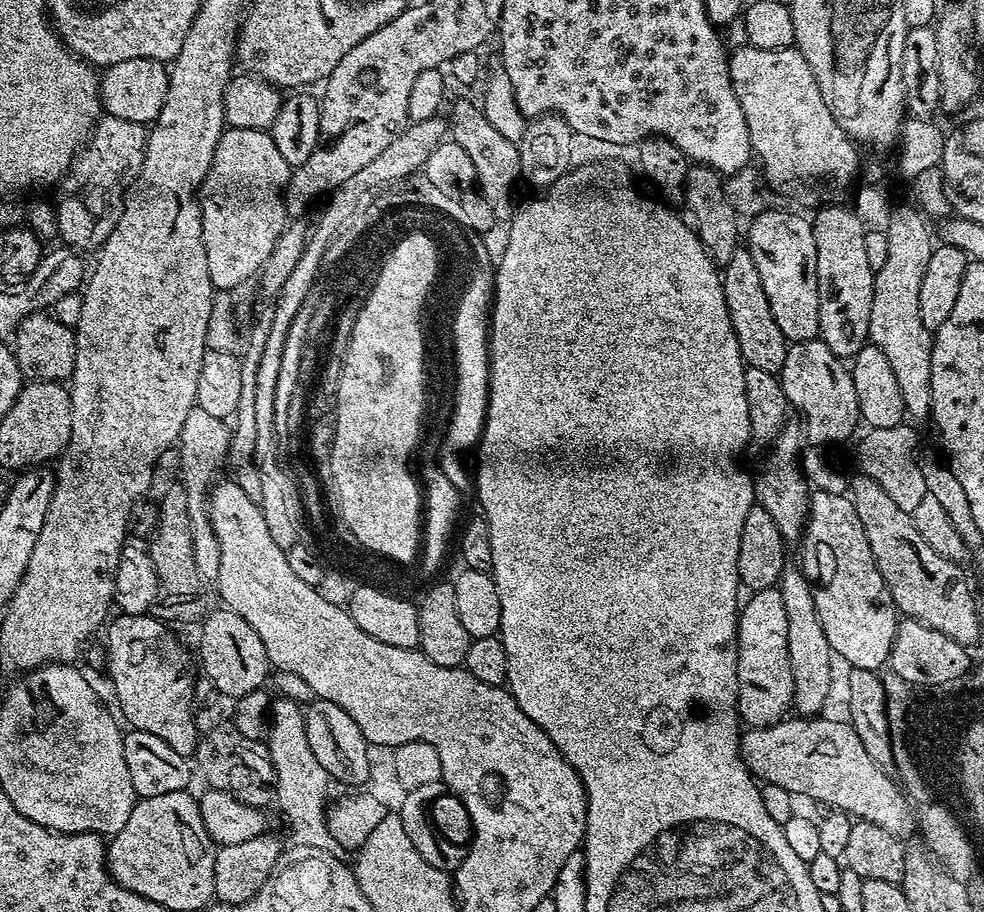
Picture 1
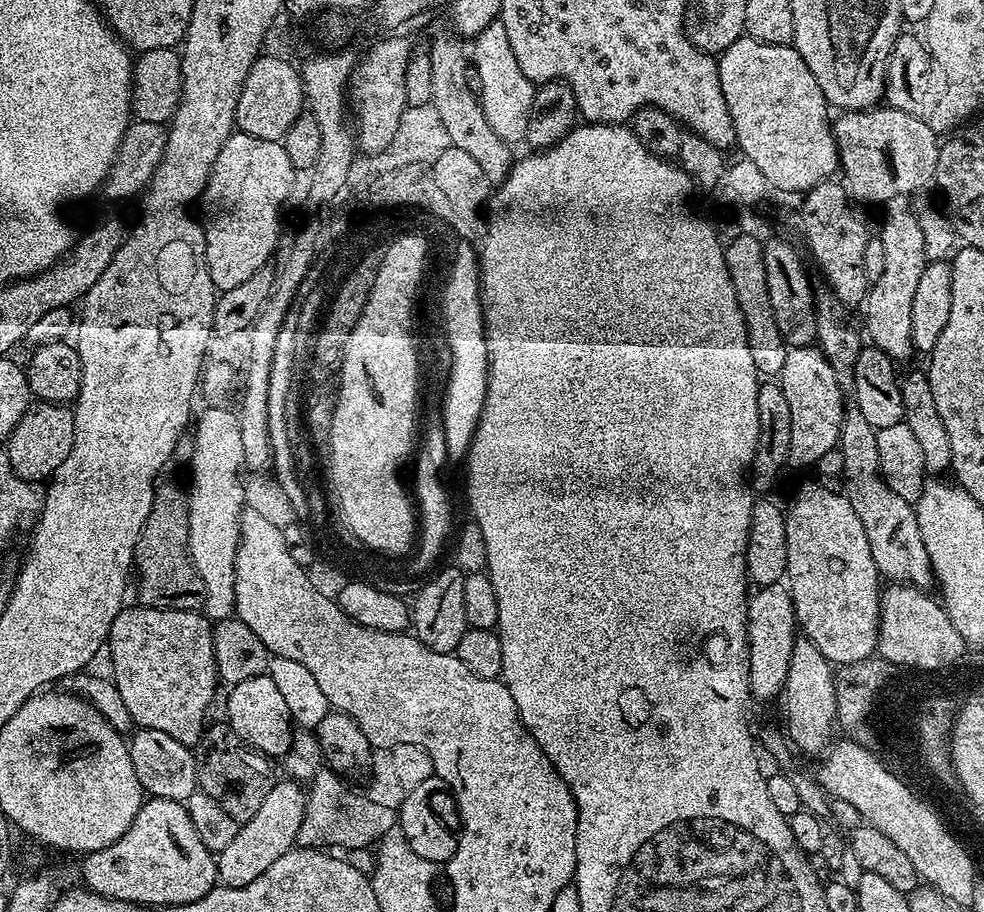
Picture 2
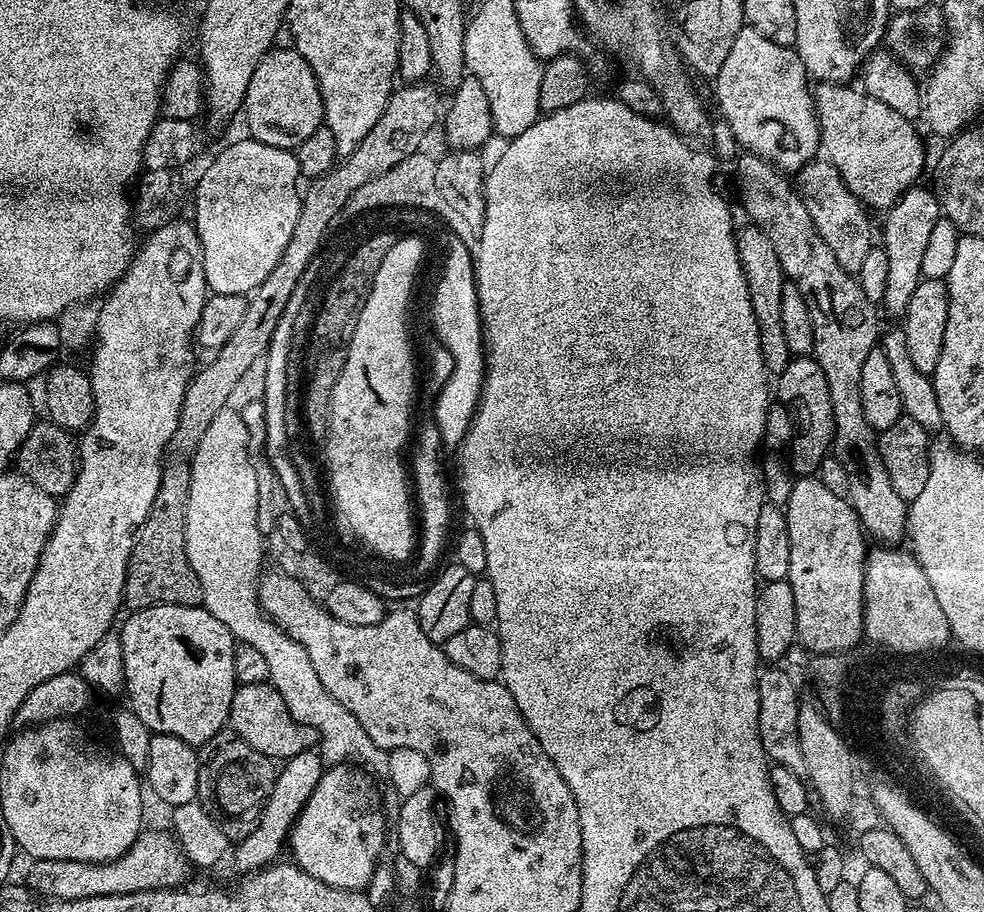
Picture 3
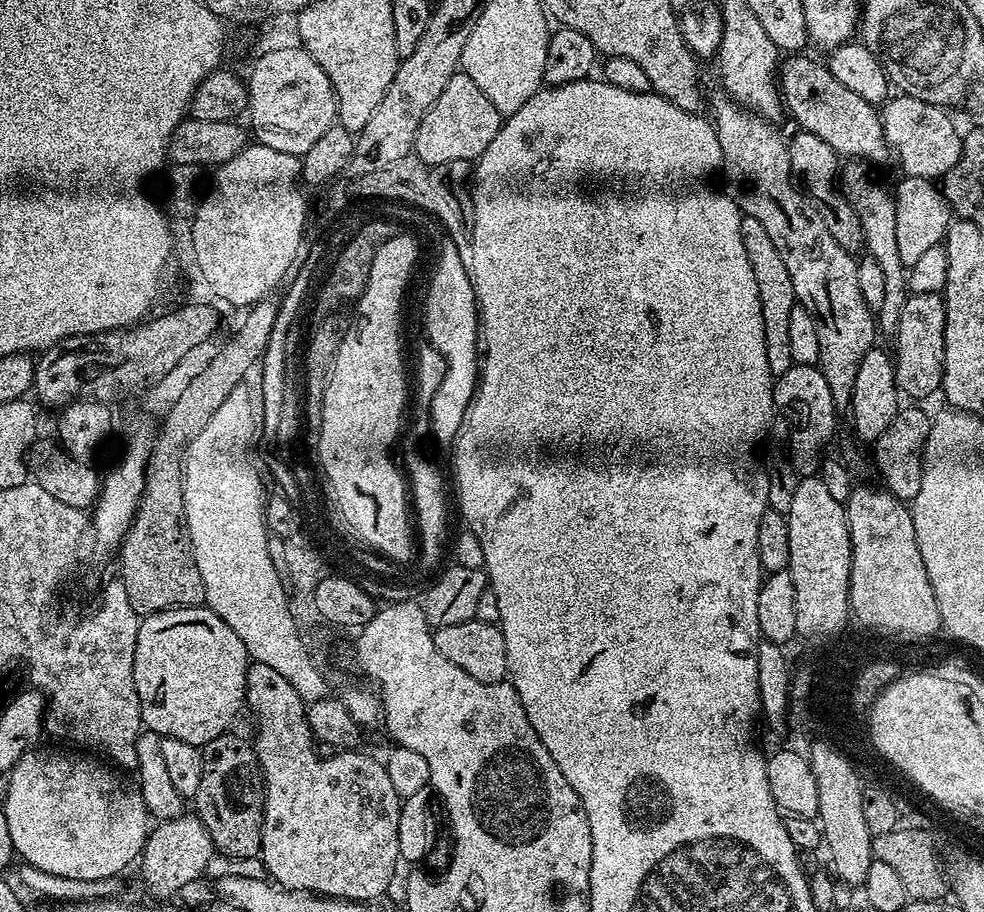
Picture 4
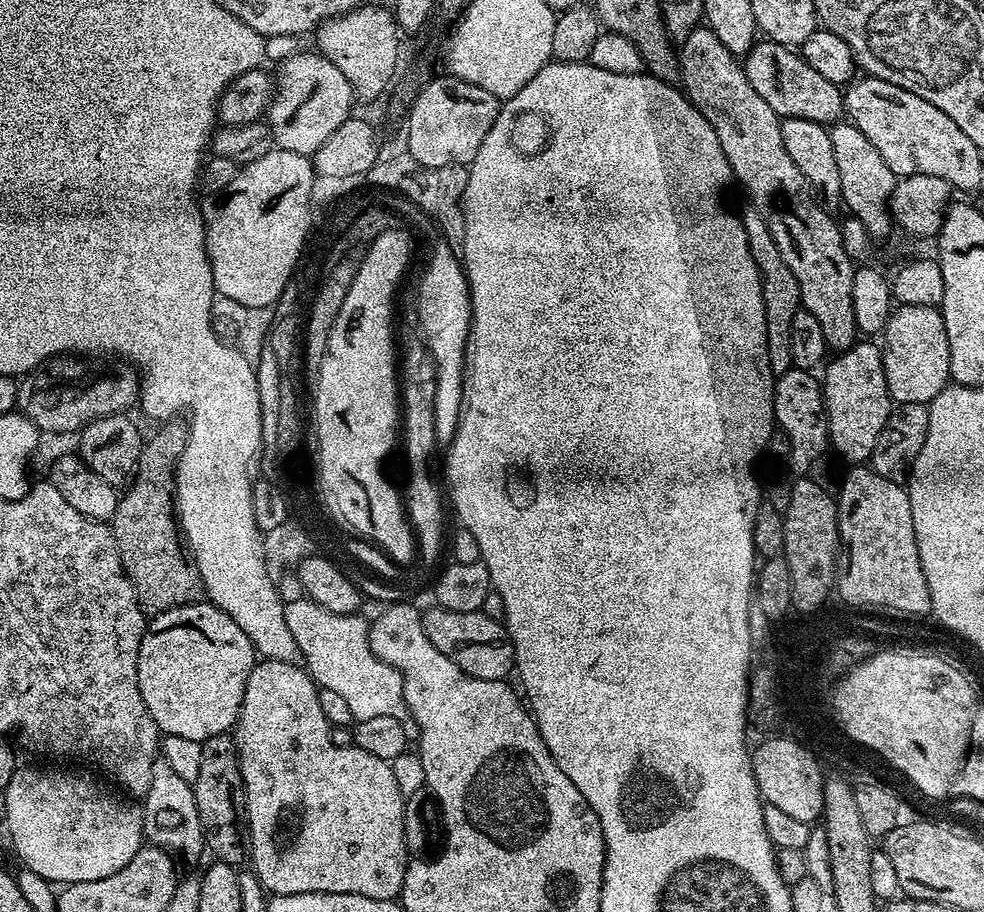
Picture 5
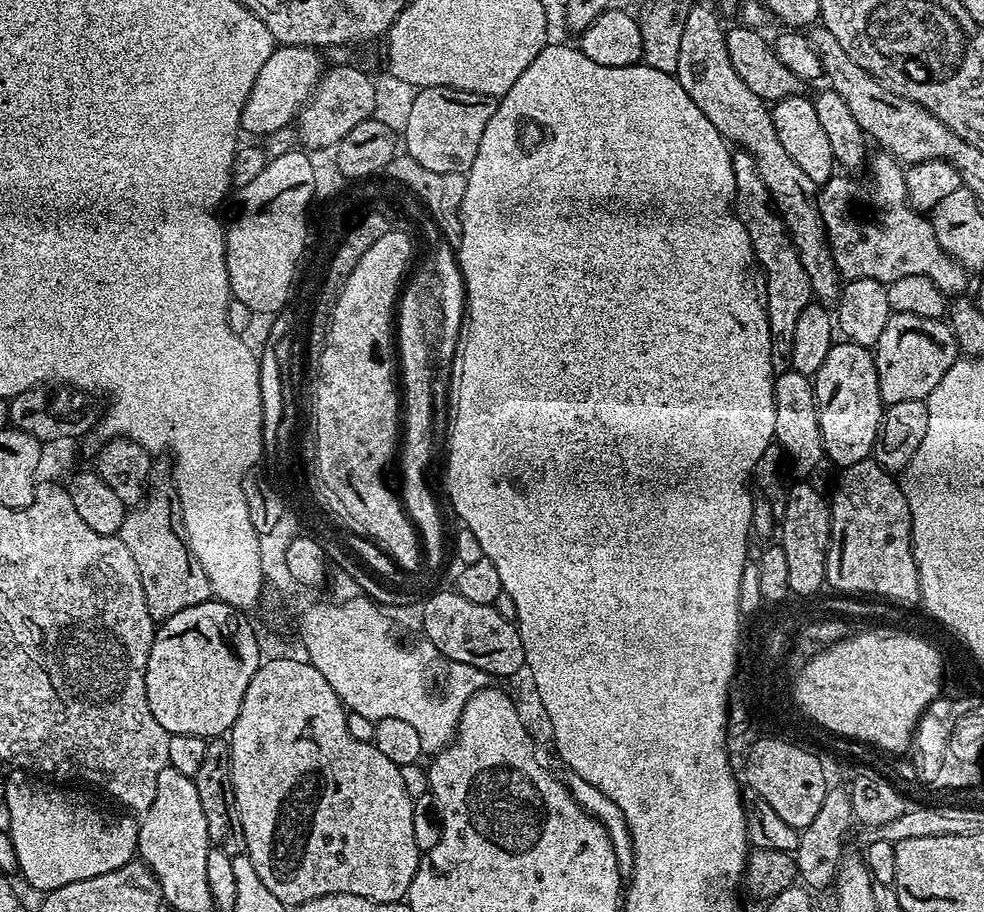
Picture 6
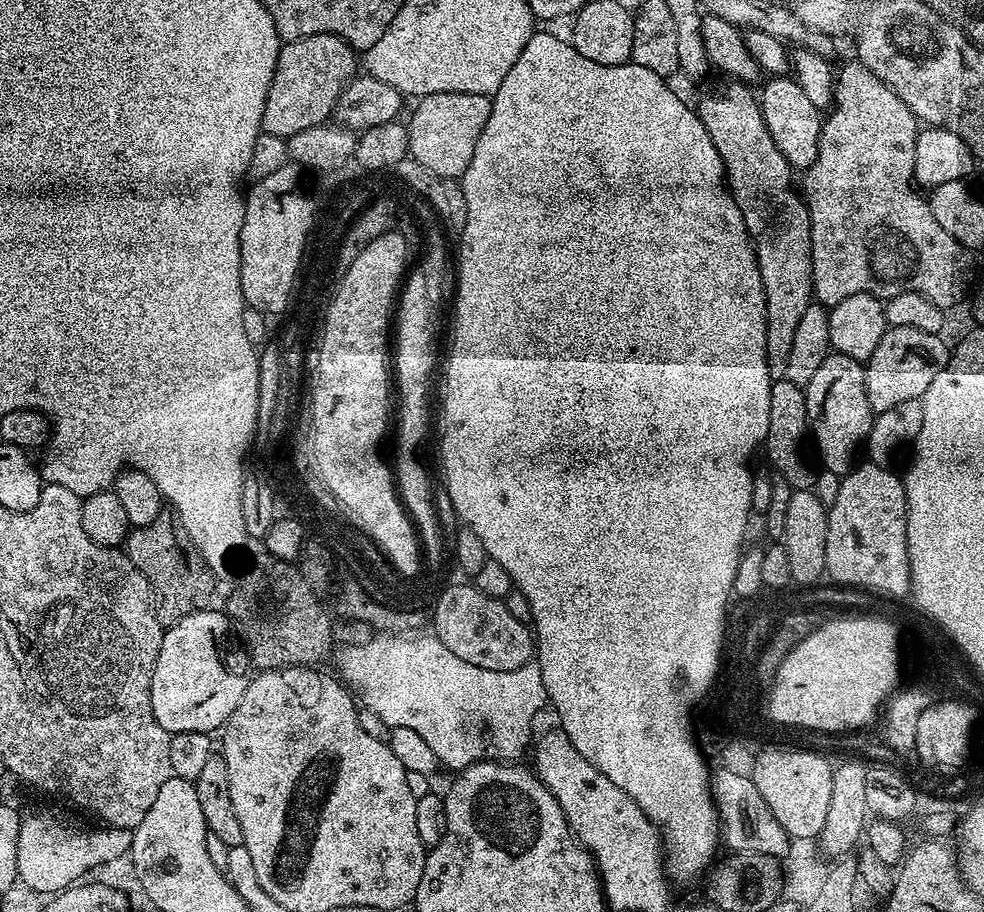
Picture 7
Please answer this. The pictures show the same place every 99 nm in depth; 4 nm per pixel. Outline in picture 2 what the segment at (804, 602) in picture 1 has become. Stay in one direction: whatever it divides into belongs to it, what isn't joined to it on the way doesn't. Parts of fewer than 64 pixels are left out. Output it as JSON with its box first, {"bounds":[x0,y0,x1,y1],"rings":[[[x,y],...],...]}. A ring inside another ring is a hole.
{"bounds":[782,639,837,757],"rings":[[[796,639],[790,654],[790,670],[786,674],[782,701],[784,700],[784,716],[788,719],[787,739],[808,756],[819,757],[833,739],[832,730],[834,732],[837,727],[835,684],[834,666],[824,657],[822,650],[818,650],[814,642]]]}

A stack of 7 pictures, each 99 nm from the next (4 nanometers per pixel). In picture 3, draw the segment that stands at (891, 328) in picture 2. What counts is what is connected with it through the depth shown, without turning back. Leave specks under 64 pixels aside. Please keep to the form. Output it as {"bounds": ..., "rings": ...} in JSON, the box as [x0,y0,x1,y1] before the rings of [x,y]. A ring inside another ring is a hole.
{"bounds":[882,187,941,318],"rings":[[[931,187],[907,188],[891,208],[883,213],[884,240],[882,247],[886,250],[886,294],[882,301],[882,308],[896,318],[903,317],[906,305],[914,295],[914,290],[922,278],[922,258],[926,246],[930,243],[930,230],[933,223],[941,217],[940,202]]]}

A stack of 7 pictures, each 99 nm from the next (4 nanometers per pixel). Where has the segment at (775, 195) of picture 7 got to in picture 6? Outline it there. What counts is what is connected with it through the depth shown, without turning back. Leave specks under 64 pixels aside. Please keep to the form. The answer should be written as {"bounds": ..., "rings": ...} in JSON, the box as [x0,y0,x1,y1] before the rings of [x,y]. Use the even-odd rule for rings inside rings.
{"bounds":[732,150,814,374],"rings":[[[736,150],[732,152],[732,169],[734,170],[734,207],[736,217],[746,226],[750,234],[750,246],[754,246],[756,260],[760,268],[764,271],[764,281],[766,282],[766,294],[768,295],[768,321],[770,322],[770,354],[772,355],[772,371],[779,374],[789,371],[792,366],[792,351],[794,350],[794,329],[798,323],[798,318],[806,306],[813,303],[814,297],[810,278],[806,278],[806,270],[802,267],[802,258],[798,250],[794,250],[792,239],[789,238],[787,230],[780,213],[776,211],[771,199],[768,187],[762,182],[762,174],[758,174],[756,160],[749,152]]]}

